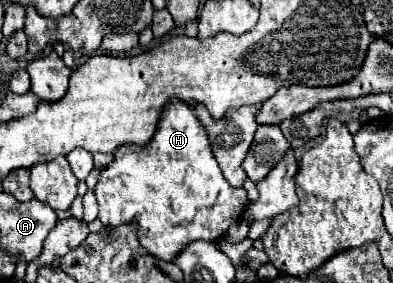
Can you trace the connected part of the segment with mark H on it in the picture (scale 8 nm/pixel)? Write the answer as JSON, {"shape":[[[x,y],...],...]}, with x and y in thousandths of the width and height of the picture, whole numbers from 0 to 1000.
{"shape":[[[430,350],[410,392],[410,420],[389,491],[374,512],[318,505],[298,519],[293,562],[257,604],[242,654],[242,696],[252,717],[252,774],[267,802],[298,802],[349,767],[354,852],[399,915],[435,922],[486,852],[547,852],[613,774],[628,724],[628,675],[618,661],[588,661],[567,625],[557,576],[537,534],[527,463],[496,413],[491,378],[461,350]]]}

